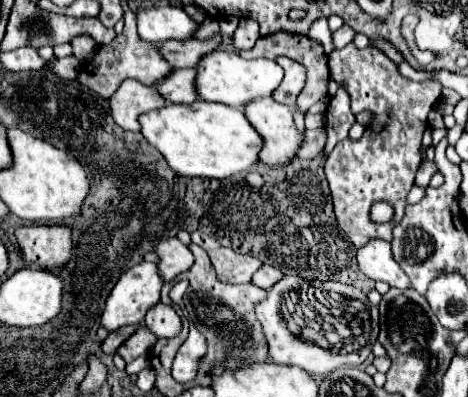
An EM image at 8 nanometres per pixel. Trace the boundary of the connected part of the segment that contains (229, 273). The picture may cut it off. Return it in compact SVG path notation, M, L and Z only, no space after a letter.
M194 232L192 242L206 250L206 254L210 256L210 262L214 264L216 274L222 282L248 284L248 282L252 282L254 272L262 266L262 262L258 258L254 258L250 254L234 252L232 248L222 246L216 238L212 238L204 232Z

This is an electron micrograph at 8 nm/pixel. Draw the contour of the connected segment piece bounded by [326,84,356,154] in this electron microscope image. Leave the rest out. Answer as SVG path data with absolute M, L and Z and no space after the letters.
M340 84L338 92L330 98L328 102L328 112L326 112L326 132L328 132L328 140L326 140L326 154L332 152L332 148L348 138L348 130L354 124L354 114L350 112L350 96L344 88L344 84Z

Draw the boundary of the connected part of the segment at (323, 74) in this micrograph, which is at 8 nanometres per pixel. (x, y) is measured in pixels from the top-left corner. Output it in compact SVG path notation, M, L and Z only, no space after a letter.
M276 32L272 36L266 36L266 38L260 38L254 48L250 50L244 50L240 52L242 58L258 58L258 56L264 56L264 58L278 58L278 56L288 56L300 64L306 66L308 70L308 80L306 80L306 86L304 90L300 92L298 100L296 100L296 108L300 112L306 112L312 104L316 104L318 100L326 98L328 94L328 80L330 80L330 70L328 70L328 56L324 54L322 46L318 42L312 42L308 36L300 36L300 34L288 34L288 32Z

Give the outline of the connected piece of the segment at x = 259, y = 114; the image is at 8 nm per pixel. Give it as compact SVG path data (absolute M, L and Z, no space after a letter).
M258 98L244 110L250 124L262 134L264 148L260 160L268 166L284 166L298 156L304 132L296 130L292 110L272 98Z

